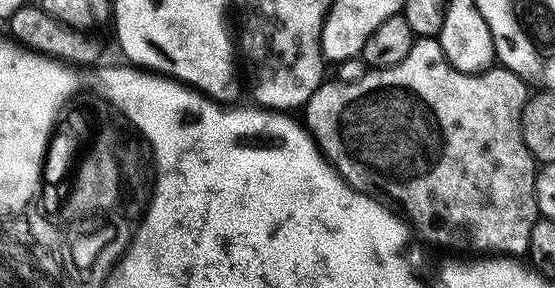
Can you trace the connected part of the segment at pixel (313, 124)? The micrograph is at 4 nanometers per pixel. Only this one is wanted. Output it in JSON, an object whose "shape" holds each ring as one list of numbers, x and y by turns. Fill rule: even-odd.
{"shape":[[419,37,416,38,413,49,409,49,409,57,405,57,405,61,397,61,397,65,368,70,365,77,352,83,323,82,313,93,313,97,309,97,309,101,305,104,305,112,307,111,305,126,315,138,319,152,327,158,335,172,350,187,364,193,378,193,380,196,388,195,389,198,396,199,407,210,406,218,412,224,415,222,421,230,428,231,435,244,442,245,445,237,449,235,455,241,454,250,459,253,502,253,507,257,523,257,526,256,529,233,537,218,535,210,537,162,522,139,522,111,526,107,528,98,529,85,508,67,496,65,490,67,483,75,461,73,457,69,453,69,453,65,449,65,438,38]]}

